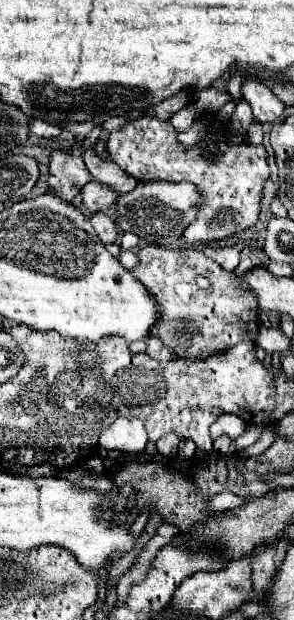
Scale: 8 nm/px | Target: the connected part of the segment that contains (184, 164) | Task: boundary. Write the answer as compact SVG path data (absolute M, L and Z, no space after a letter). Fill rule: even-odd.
M199 111L195 113L195 121L203 121L203 129L193 147L185 147L177 141L177 131L169 121L143 115L141 119L129 121L123 129L109 135L107 153L127 175L139 181L189 181L197 187L203 203L199 203L195 223L183 231L183 239L187 243L213 243L227 237L237 237L259 219L263 187L269 179L267 149L265 145L249 143L247 137L239 139L233 135L229 125L219 123L217 113ZM205 151L215 153L215 159L203 159Z

